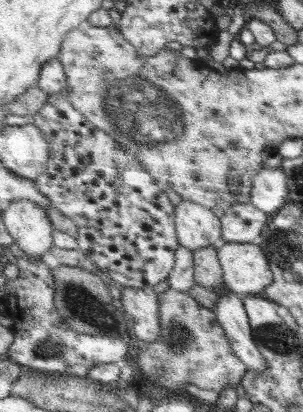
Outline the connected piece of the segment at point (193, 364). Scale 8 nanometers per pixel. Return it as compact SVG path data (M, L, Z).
M172 288L163 291L161 298L161 337L157 341L147 341L145 345L137 345L137 357L135 361L141 368L146 380L150 380L155 386L168 390L169 395L188 393L185 388L188 384L197 387L214 390L217 393L224 392L225 388L235 386L238 388L248 374L249 366L236 354L231 340L227 337L226 329L220 323L218 313L197 301L189 292L182 292Z

